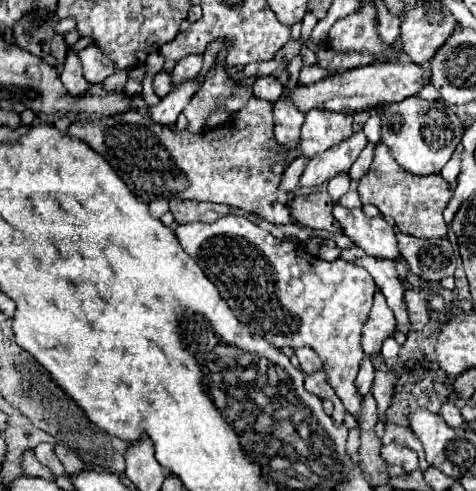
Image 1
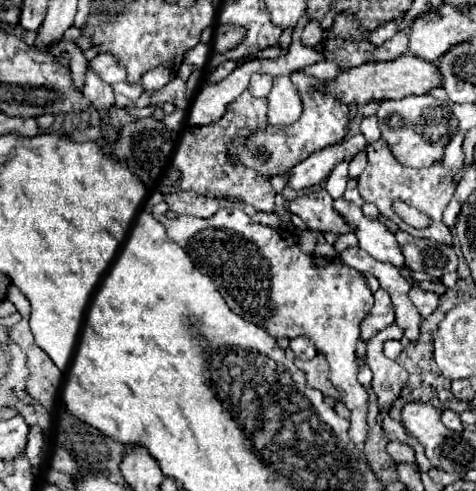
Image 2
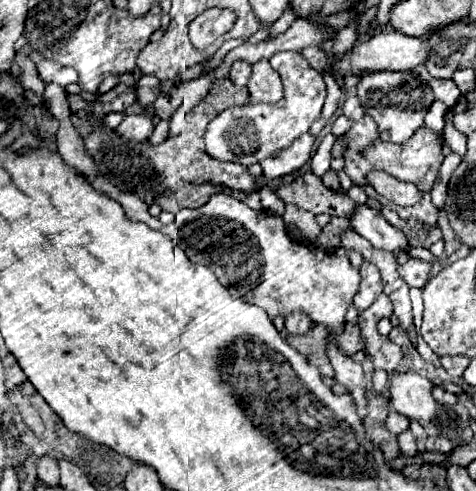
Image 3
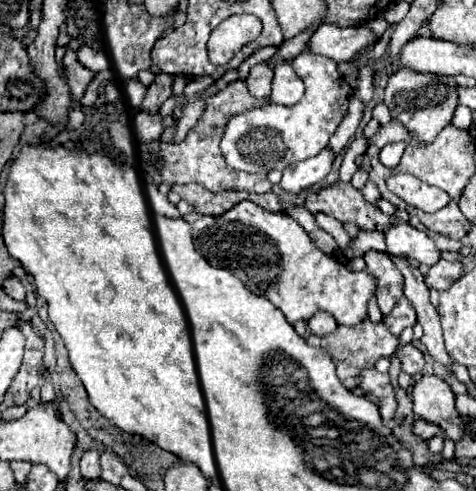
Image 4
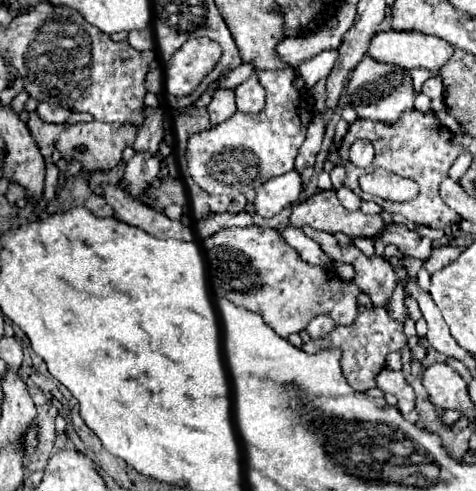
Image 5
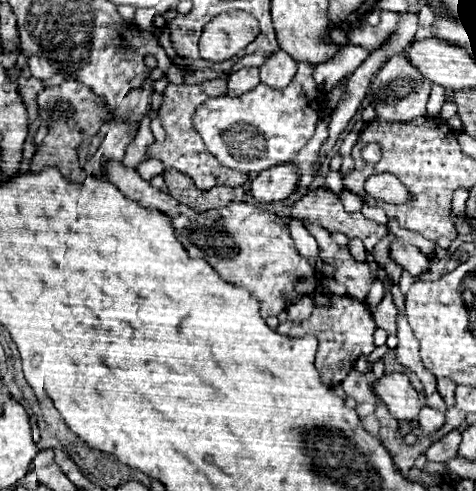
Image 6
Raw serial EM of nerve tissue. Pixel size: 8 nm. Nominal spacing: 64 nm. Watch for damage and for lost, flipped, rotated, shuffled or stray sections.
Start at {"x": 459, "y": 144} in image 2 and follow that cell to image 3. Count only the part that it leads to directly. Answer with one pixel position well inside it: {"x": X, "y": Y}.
{"x": 435, "y": 120}

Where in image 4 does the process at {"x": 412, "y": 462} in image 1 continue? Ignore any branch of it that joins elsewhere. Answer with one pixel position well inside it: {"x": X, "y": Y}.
{"x": 425, "y": 429}

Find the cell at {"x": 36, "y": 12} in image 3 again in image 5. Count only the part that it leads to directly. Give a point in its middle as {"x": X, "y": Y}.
{"x": 60, "y": 58}

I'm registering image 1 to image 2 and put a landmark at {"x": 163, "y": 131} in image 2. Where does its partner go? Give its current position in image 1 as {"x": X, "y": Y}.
{"x": 142, "y": 130}

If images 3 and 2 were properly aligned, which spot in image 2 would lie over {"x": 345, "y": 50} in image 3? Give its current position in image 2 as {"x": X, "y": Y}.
{"x": 368, "y": 71}

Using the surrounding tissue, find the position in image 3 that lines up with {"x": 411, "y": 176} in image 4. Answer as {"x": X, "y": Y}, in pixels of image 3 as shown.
{"x": 385, "y": 170}

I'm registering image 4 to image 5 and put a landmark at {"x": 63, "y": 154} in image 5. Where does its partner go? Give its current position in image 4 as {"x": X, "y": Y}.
{"x": 91, "y": 103}

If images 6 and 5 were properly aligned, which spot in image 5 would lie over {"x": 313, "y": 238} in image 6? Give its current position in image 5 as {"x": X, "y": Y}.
{"x": 321, "y": 247}

